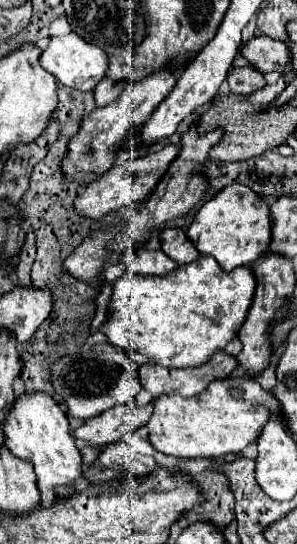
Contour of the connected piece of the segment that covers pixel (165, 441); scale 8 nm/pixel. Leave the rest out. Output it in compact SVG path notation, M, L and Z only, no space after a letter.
M226 377L212 381L196 397L160 395L152 403L154 413L146 423L148 441L158 453L178 459L194 457L224 457L230 453L242 453L246 445L256 443L258 433L266 421L278 415L278 401L266 393L252 377Z

